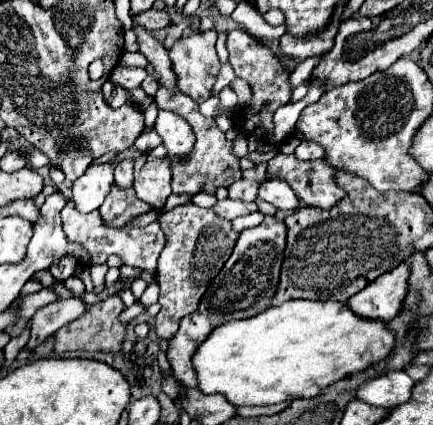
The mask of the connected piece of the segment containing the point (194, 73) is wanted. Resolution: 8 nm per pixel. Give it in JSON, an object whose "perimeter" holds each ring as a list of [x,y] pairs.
{"perimeter":[[[216,30],[194,32],[190,36],[180,38],[170,48],[170,60],[172,60],[172,70],[176,74],[176,86],[180,92],[188,94],[196,102],[204,102],[212,96],[212,86],[214,86],[218,70],[220,70],[220,60],[216,54],[216,38],[218,38]]]}

